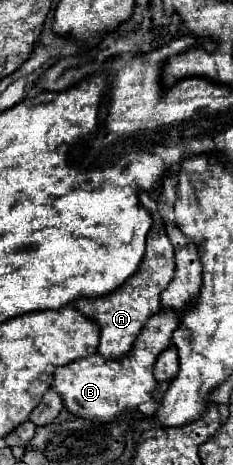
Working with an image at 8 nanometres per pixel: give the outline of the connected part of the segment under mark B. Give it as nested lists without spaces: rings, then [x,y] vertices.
[[[160,310],[156,318],[146,322],[144,332],[138,336],[134,348],[130,350],[132,354],[116,362],[106,362],[106,358],[94,354],[84,360],[72,362],[72,366],[62,366],[54,372],[52,390],[62,396],[64,408],[78,418],[114,422],[122,414],[138,410],[140,404],[154,400],[154,396],[160,392],[160,384],[154,378],[154,364],[160,352],[172,344],[172,332],[176,330],[176,326],[178,316],[172,310]]]

